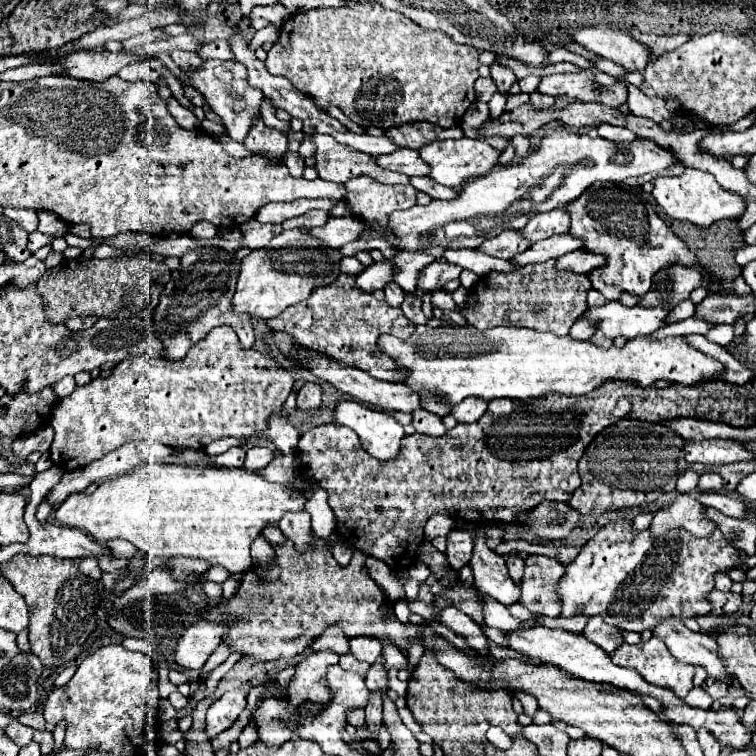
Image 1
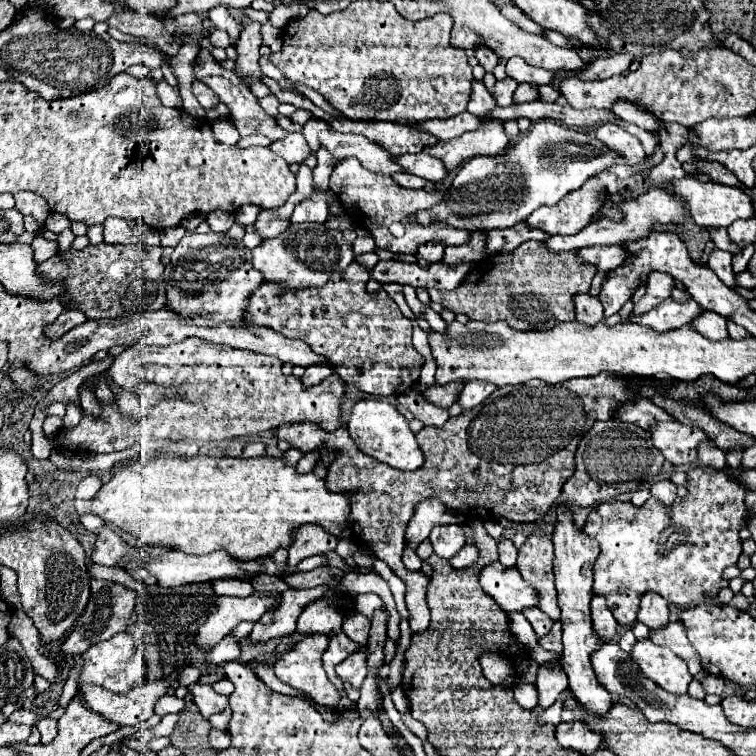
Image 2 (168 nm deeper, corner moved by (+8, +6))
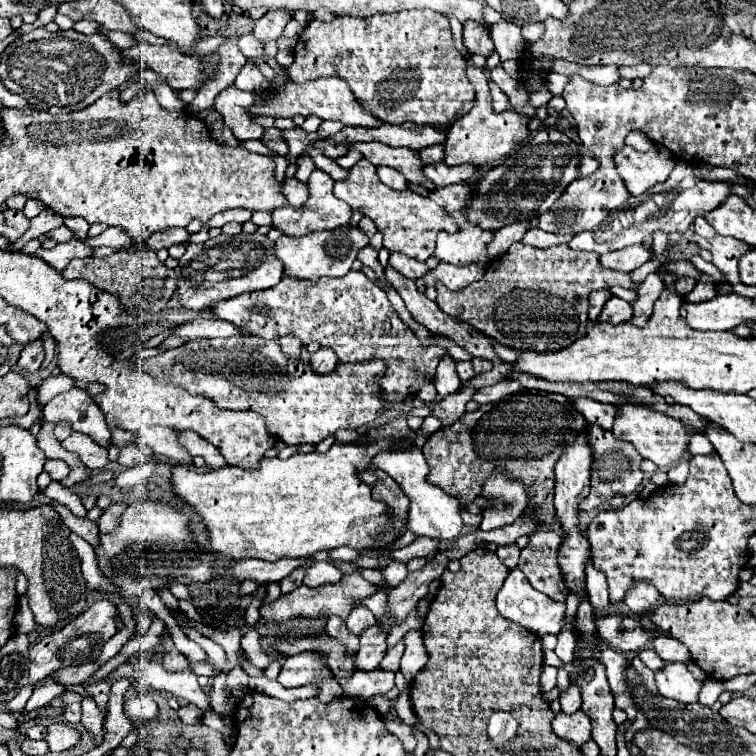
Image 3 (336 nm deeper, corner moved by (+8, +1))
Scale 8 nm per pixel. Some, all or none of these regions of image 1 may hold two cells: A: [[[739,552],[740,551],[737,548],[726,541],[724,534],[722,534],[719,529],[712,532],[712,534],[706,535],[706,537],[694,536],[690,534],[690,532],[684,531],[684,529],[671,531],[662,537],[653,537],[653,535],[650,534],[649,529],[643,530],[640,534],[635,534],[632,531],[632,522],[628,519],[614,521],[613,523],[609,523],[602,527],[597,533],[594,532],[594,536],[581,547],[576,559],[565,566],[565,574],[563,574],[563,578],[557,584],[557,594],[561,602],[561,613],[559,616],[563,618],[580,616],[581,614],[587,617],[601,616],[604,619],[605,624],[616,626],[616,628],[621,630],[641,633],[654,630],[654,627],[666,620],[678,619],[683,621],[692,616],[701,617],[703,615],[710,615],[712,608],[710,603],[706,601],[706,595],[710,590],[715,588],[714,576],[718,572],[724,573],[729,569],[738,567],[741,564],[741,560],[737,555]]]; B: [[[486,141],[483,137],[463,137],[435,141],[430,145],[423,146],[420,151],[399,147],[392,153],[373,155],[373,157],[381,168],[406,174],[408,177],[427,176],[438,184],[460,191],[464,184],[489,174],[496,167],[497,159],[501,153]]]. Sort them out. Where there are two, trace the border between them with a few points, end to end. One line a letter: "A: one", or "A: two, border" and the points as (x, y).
A: one
B: two, border (419, 151), (418, 157), (427, 166), (427, 175)

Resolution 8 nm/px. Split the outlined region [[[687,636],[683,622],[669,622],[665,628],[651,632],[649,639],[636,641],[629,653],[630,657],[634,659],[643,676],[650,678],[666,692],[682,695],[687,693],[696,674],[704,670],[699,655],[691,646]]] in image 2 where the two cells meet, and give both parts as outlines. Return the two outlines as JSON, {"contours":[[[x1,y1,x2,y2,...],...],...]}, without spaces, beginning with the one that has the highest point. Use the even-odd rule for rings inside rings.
{"contours":[[[679,621,669,622,665,628,649,634,649,637,653,639,655,643,658,645,666,645,672,652,684,659,690,674,695,678,698,672,704,670,704,667,701,665,699,655,695,652,695,648,691,646,687,636,683,622]],[[649,638,634,643,630,657,640,668,643,676,650,678,660,688,671,694,687,693,694,677,684,659,666,645,658,645]]]}

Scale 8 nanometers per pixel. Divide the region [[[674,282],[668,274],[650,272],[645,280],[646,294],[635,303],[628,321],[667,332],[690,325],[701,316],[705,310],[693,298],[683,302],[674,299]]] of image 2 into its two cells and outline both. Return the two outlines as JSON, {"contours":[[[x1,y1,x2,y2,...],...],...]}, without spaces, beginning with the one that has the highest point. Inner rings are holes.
{"contours":[[[654,271,650,272,645,280,646,294,634,305,630,315,647,314,649,310,658,307,662,301,667,300,674,294,675,279,668,274]],[[672,296,662,301,658,307,649,310,647,314,631,315,628,321,652,327,657,332,667,332,690,325,704,311,693,298,677,302]]]}

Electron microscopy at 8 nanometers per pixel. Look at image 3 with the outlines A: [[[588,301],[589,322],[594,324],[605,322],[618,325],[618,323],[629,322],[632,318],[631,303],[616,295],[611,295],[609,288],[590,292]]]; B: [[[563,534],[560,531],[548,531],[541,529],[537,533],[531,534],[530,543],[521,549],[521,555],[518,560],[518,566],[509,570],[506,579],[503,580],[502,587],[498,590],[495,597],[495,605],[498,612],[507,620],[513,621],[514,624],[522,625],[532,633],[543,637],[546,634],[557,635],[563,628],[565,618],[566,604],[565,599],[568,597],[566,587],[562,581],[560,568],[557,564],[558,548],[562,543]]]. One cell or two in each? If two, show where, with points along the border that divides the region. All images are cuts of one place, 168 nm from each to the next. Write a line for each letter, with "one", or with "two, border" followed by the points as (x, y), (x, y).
A: two, border (611, 295), (602, 306), (597, 316), (598, 321)
B: two, border (517, 567), (535, 588), (556, 601), (564, 602)

